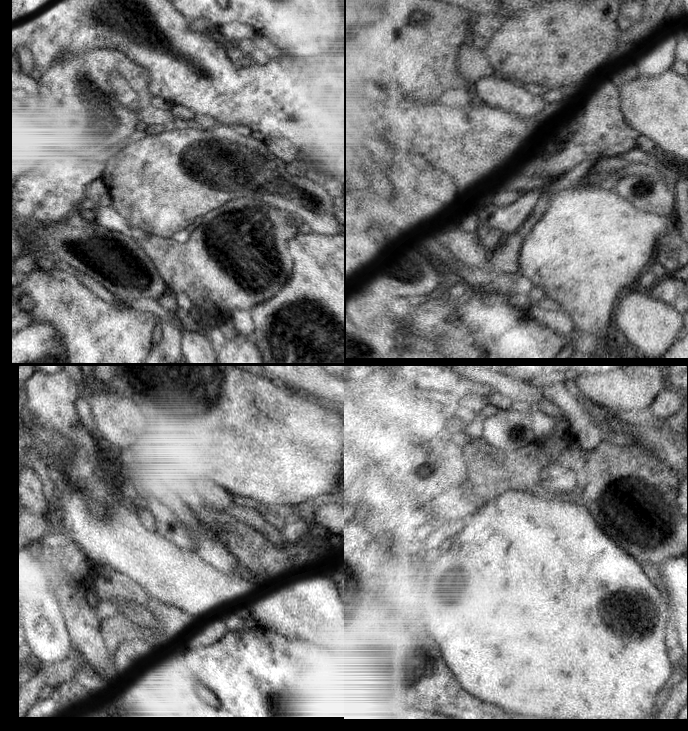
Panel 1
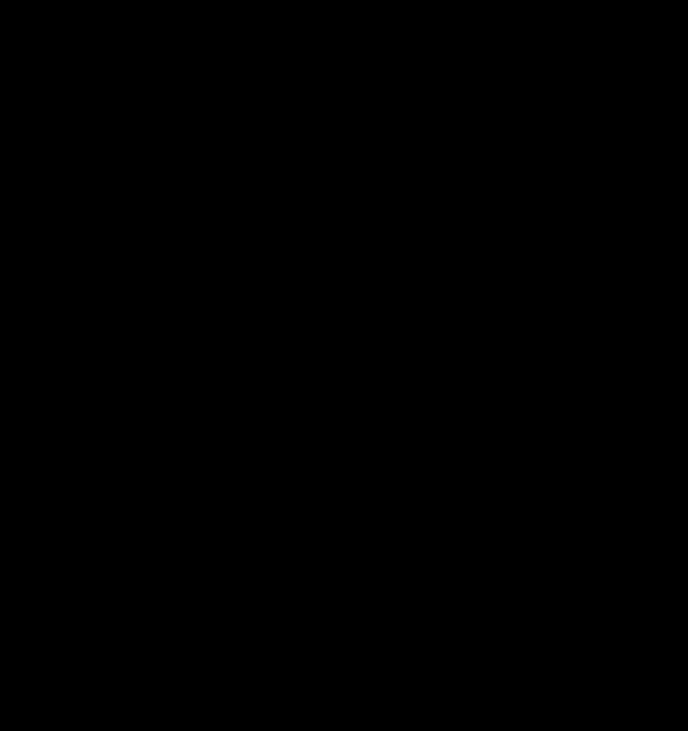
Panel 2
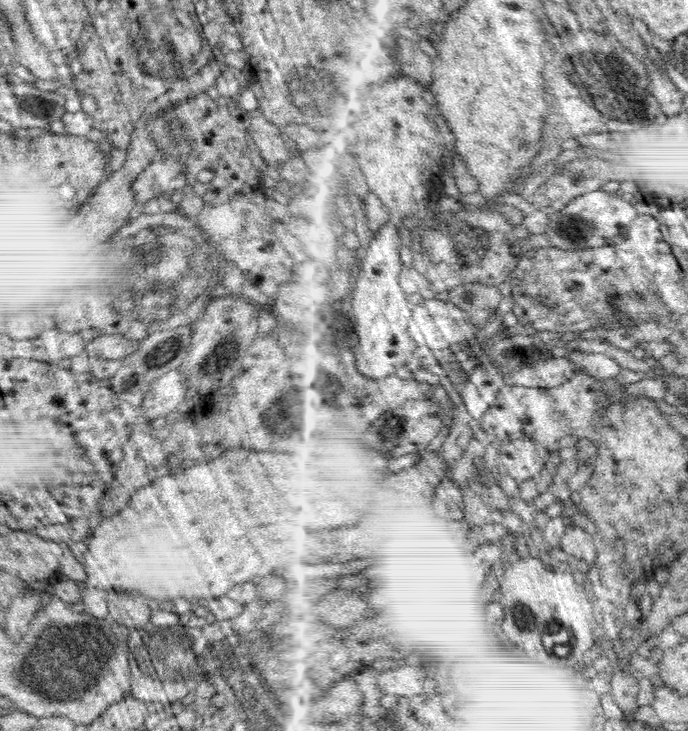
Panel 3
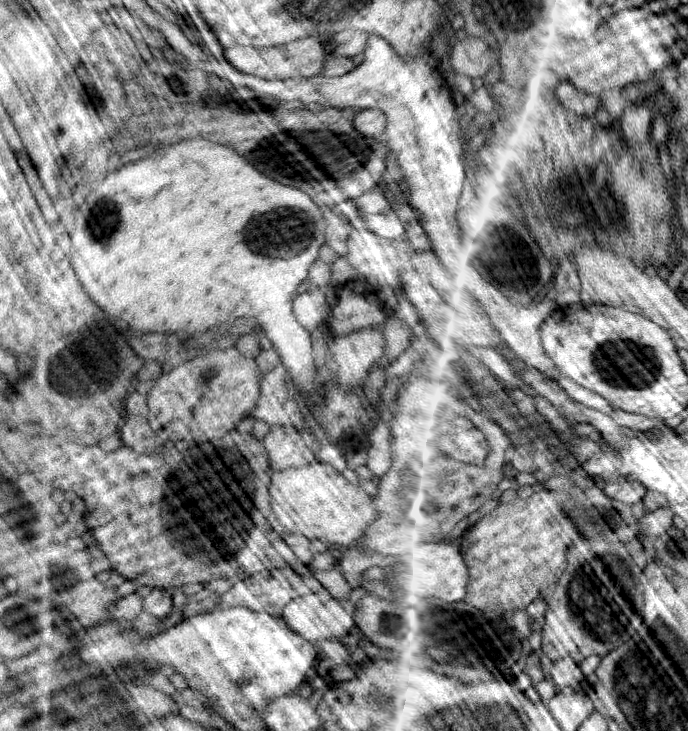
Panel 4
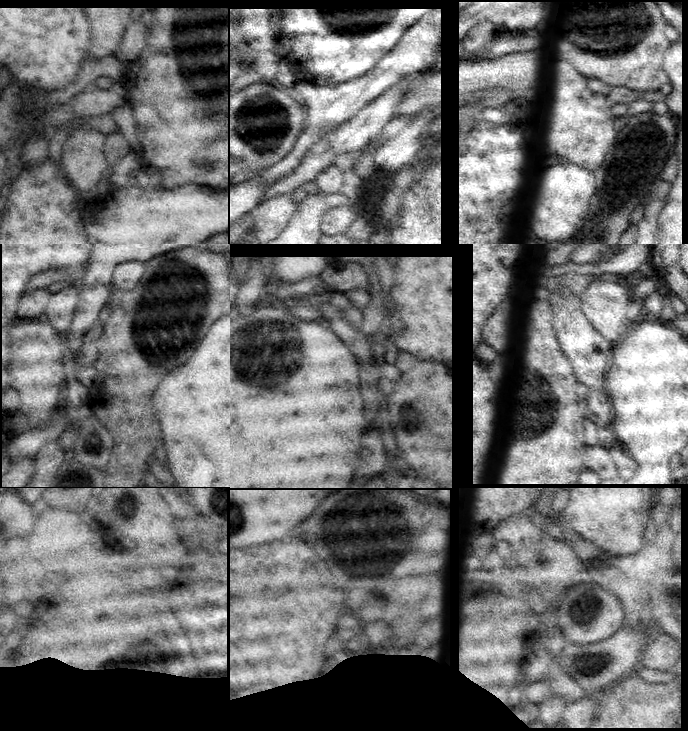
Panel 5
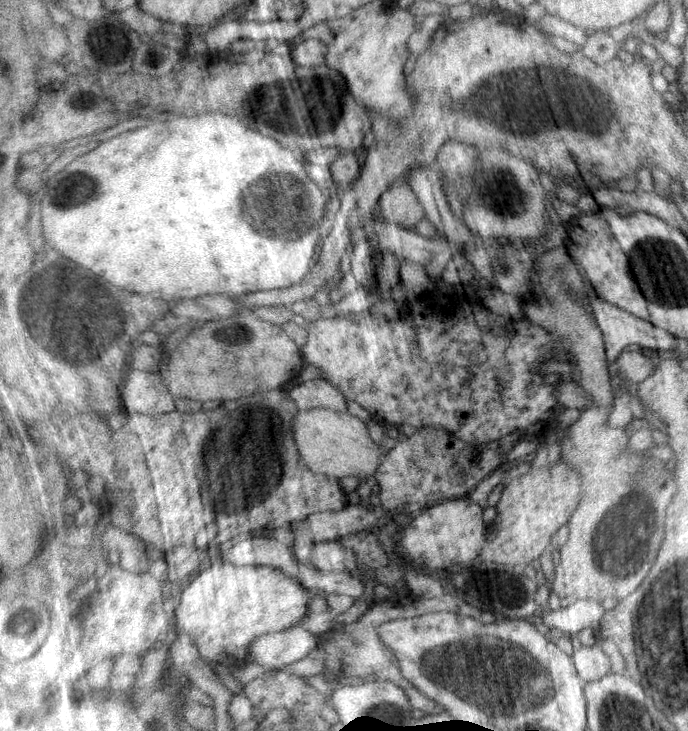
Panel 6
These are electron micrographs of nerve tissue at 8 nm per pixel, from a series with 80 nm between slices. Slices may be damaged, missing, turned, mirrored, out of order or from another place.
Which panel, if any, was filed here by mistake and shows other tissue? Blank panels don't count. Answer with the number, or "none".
3

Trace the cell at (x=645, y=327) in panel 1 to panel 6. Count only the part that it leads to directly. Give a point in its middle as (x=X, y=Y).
(x=279, y=649)

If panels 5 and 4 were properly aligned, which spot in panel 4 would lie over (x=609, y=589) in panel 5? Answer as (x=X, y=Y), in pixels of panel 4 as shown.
(x=33, y=640)

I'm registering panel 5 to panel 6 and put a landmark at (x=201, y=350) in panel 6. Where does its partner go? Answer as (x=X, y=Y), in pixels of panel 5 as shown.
(x=424, y=443)

